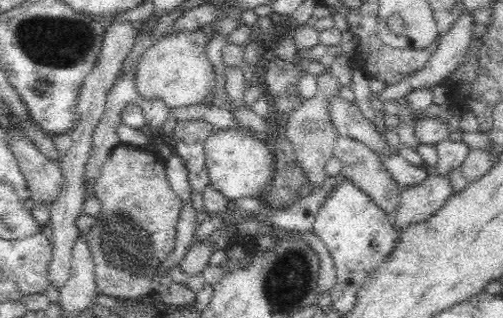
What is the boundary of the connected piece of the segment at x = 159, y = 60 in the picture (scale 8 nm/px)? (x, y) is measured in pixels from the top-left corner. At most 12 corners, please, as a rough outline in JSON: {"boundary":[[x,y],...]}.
{"boundary":[[206,29],[176,30],[140,57],[140,99],[169,108],[215,86]]}

